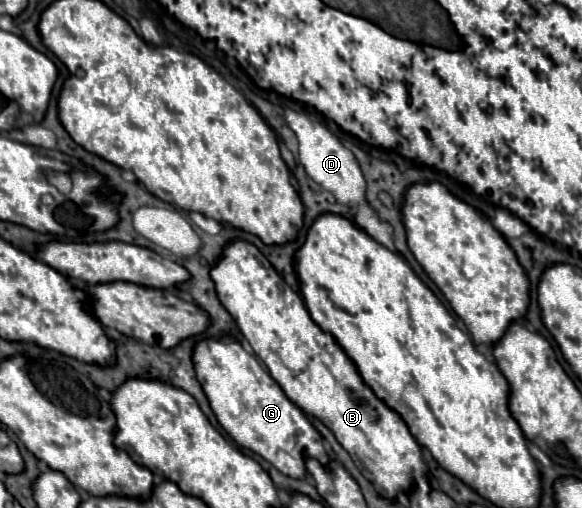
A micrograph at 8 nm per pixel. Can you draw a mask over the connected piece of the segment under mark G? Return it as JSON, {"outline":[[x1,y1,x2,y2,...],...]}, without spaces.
{"outline":[[221,336,195,342,193,366,219,424,239,446,253,450,291,478,303,478,307,474,303,452,323,464,329,462,321,436,309,424,303,410,285,396,283,388,269,376,259,360,241,346,239,340,233,336]]}

